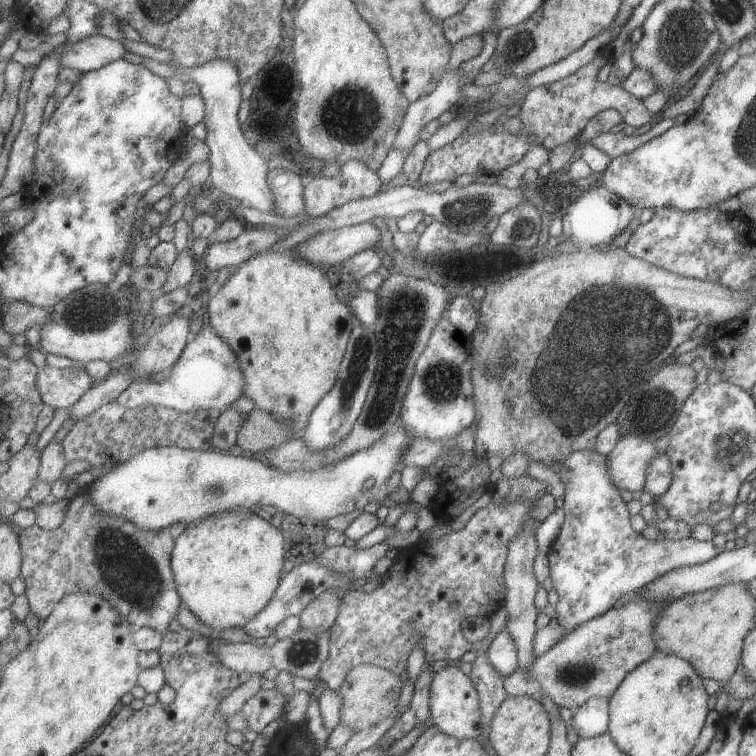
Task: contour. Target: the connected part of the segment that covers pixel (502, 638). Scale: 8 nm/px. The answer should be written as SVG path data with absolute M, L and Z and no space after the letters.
M498 629L498 633L490 642L486 655L491 666L502 676L511 674L518 667L516 646L508 630Z

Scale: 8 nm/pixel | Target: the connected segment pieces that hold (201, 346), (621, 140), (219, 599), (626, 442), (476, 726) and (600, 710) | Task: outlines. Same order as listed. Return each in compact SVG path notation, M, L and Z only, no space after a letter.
M205 322L201 331L185 347L184 353L172 368L164 382L143 383L135 381L121 393L119 402L127 408L161 405L184 413L200 412L203 409L219 409L225 412L244 394L244 374L232 346Z
M661 119L657 121L647 132L640 135L626 136L622 131L617 133L603 133L598 134L595 138L592 138L589 144L595 146L599 150L602 150L606 155L611 158L618 157L622 154L629 154L636 148L639 148L642 144L645 144L648 140L663 134L668 128L671 128L673 121L671 119Z
M239 507L213 516L198 518L186 526L176 540L172 554L172 567L177 583L177 590L182 602L198 619L211 628L244 628L276 596L279 584L284 579L285 538L279 528L275 528L269 517L257 509Z
M629 434L621 436L605 455L610 483L618 491L642 492L648 462L659 454L653 443L641 435Z
M447 664L433 672L429 686L428 711L432 724L443 734L456 739L479 739L481 724L478 694L470 678L463 675L459 667Z
M589 697L573 711L570 720L579 737L594 737L604 733L608 725L608 700Z

